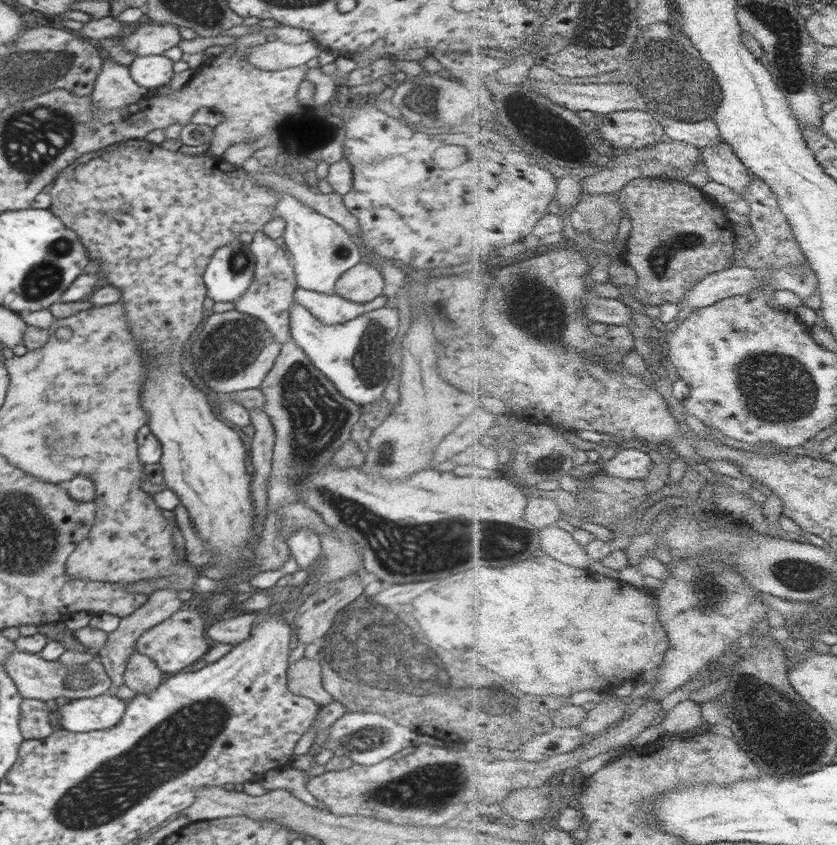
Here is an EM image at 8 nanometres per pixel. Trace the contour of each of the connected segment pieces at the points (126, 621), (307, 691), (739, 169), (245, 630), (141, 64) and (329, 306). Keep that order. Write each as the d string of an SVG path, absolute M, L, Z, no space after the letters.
M172 586L160 588L160 590L150 594L147 602L140 609L136 610L132 615L122 618L118 628L108 634L108 641L106 641L106 645L100 648L97 660L104 665L106 673L112 680L111 688L108 691L109 694L116 696L118 687L125 684L124 672L128 665L128 659L130 659L132 653L136 652L136 643L142 637L142 634L145 634L150 627L171 618L176 612L180 611L182 604L183 602L178 599L177 591Z
M305 658L289 664L287 687L290 692L317 702L320 706L333 702L330 695L322 687L322 667L320 658Z
M722 138L722 143L718 147L702 147L700 150L705 158L705 169L712 180L729 187L742 197L746 195L756 175L740 159L730 143Z
M242 612L231 615L220 621L207 624L206 636L211 642L241 644L250 639L250 632L257 621L258 614L255 612Z
M166 55L137 56L129 65L131 79L147 90L168 85L174 61Z
M297 287L293 297L296 303L307 308L312 316L324 324L348 322L366 311L370 312L383 307L387 302L384 296L380 296L371 303L362 304L346 300L336 294L306 290L302 287Z

